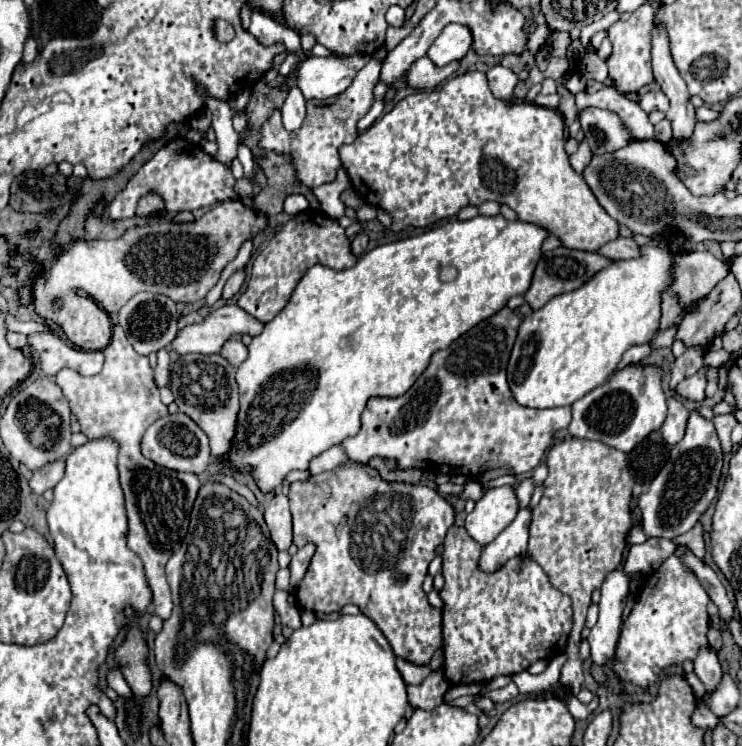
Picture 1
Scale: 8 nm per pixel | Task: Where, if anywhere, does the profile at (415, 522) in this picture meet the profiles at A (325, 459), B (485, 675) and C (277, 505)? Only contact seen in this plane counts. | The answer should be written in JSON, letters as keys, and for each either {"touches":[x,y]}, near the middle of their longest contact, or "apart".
{"A":{"touches":[330,470]},"B":{"touches":[441,629]},"C":{"touches":[291,518]}}

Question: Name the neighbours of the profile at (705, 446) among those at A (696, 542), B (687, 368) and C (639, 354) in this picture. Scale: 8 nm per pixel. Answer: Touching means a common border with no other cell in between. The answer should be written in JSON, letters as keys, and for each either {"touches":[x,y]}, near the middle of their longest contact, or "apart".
{"A":{"touches":[685,531]},"B":"apart","C":"apart"}

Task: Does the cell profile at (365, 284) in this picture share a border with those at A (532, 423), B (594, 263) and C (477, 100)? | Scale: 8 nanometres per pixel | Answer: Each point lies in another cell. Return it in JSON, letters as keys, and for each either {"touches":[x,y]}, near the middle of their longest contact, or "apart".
{"A":{"touches":[419,375]},"B":{"touches":[533,273]},"C":{"touches":[534,225]}}

